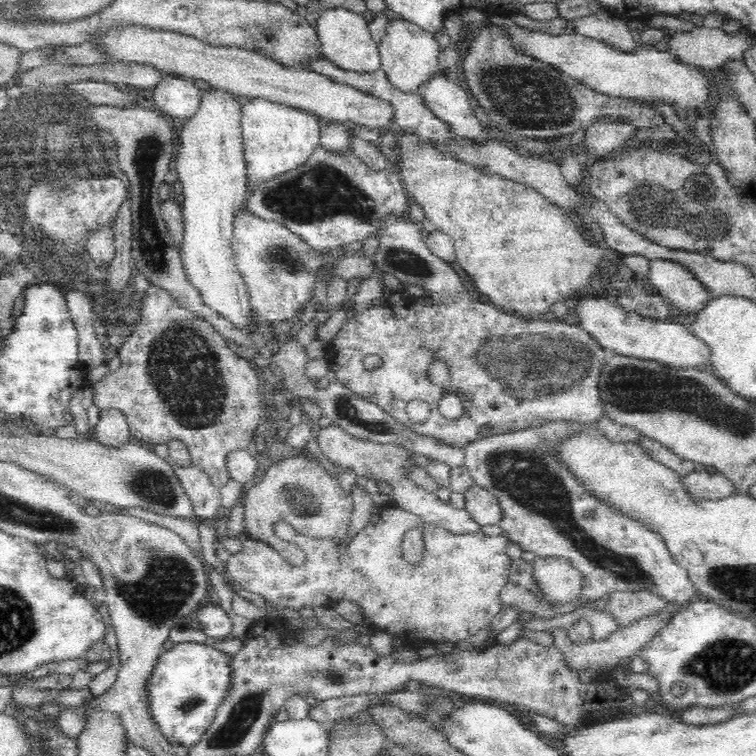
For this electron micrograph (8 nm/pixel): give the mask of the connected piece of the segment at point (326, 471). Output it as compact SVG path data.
M292 453L279 458L262 478L261 482L246 487L243 508L244 524L249 538L268 542L276 524L290 524L297 534L315 539L328 538L334 544L340 544L345 538L351 523L354 503L352 495L342 490L338 476L326 463L310 461Z

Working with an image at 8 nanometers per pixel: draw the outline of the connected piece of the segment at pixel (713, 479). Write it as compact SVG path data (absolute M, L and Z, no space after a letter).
M692 471L683 476L683 483L688 492L698 500L709 498L720 500L726 496L735 494L735 484L723 472L709 474L705 471Z

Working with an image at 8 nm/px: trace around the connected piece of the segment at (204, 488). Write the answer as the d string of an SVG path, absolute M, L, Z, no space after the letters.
M171 463L192 505L197 520L212 522L225 511L222 508L221 489L212 484L210 477L192 464L182 467Z

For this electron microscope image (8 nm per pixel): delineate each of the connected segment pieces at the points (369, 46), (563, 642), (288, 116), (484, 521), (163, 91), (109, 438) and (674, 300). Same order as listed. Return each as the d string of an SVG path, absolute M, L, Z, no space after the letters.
M336 7L335 9L326 9L317 18L317 31L324 55L334 63L336 67L348 72L374 72L381 68L378 44L373 40L369 26L369 19L359 13L355 13L344 7Z
M668 603L663 613L637 620L626 628L617 629L606 640L600 642L592 640L589 643L575 643L569 637L567 631L561 627L552 628L551 634L554 637L554 645L564 653L569 665L574 670L579 673L580 670L593 669L599 673L600 668L604 668L604 666L616 666L619 661L627 660L638 654L639 650L645 644L648 644L648 641L652 640L653 636L656 636L656 632L668 624L676 610L678 608L674 608L674 605Z
M250 98L243 102L241 129L247 164L247 189L254 190L258 182L280 176L304 164L319 144L322 120L312 112L294 108L265 98Z
M472 484L464 495L465 509L470 512L470 517L480 524L480 527L498 525L501 522L500 503L489 490Z
M168 74L155 84L152 91L156 108L160 108L169 119L192 118L200 106L200 89L194 85L193 80L182 76Z
M104 408L100 420L92 435L96 440L108 446L120 446L129 441L129 424L124 413L119 408Z
M650 259L649 272L644 284L659 290L674 310L696 312L703 310L711 299L708 289L690 271L690 267L672 260Z

